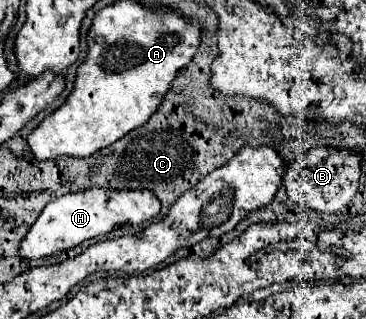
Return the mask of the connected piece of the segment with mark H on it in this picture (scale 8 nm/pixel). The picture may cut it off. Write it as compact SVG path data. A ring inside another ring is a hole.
M87 189L83 193L69 193L51 201L41 217L31 225L19 247L21 259L49 257L57 251L71 249L85 239L105 235L115 227L139 225L153 219L159 213L159 199L151 191L111 191L111 189Z

